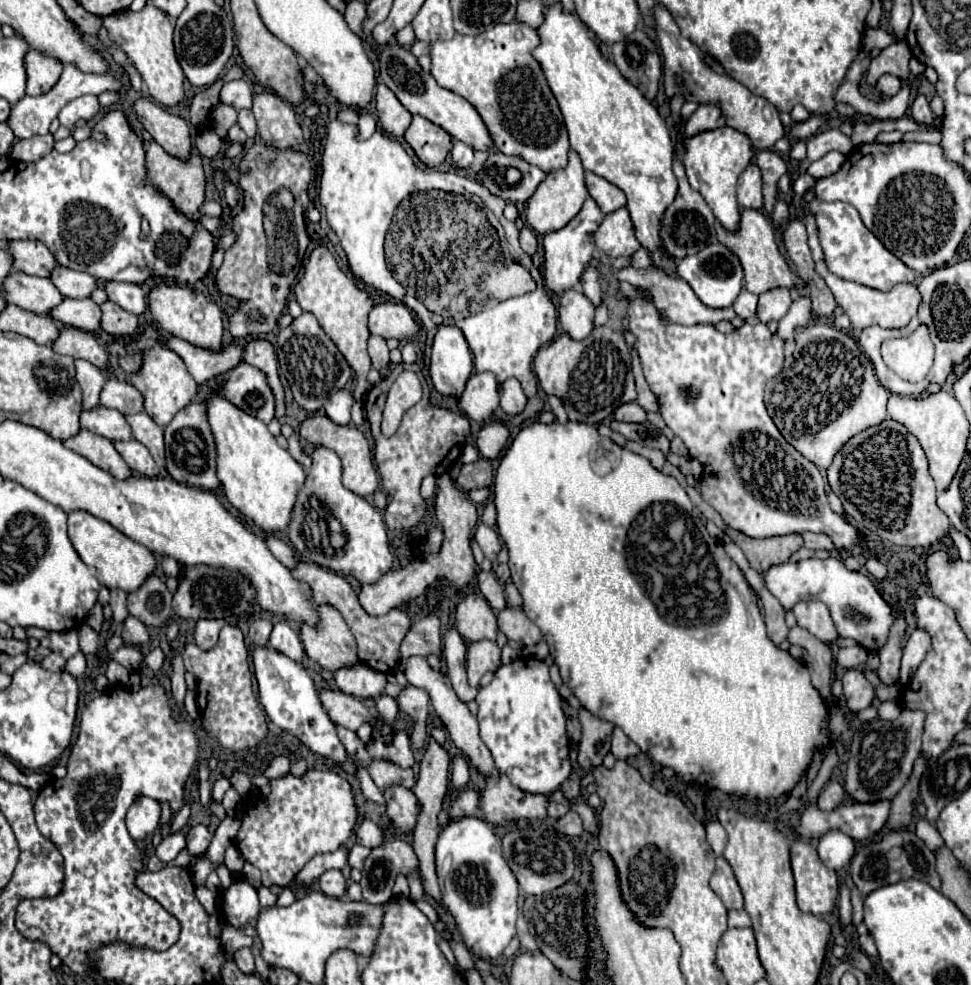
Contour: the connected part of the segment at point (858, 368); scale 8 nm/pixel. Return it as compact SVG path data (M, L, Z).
M813 323L795 331L795 343L793 365L765 387L765 405L787 443L825 471L833 455L853 435L879 425L887 417L889 391L879 385L869 357L847 333L831 325Z

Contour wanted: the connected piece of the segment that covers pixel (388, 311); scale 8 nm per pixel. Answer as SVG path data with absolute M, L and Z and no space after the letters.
M381 303L375 305L369 313L369 331L383 339L415 339L417 323L411 311L403 303Z

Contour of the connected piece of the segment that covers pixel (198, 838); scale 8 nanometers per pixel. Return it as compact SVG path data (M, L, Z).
M205 825L191 827L191 831L187 833L187 847L189 847L189 853L203 855L203 853L207 851L209 843L211 843L211 833L207 831Z

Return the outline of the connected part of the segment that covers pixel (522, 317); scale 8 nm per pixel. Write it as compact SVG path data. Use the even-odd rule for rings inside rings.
M510 249L509 256L513 261L529 269L531 276L537 281L535 293L513 297L511 301L489 303L489 306L484 307L481 313L469 315L463 321L451 321L451 325L463 331L473 351L473 357L475 357L473 363L477 371L491 371L499 383L503 383L509 377L515 377L521 381L525 395L533 397L537 393L537 379L531 371L531 361L543 345L549 345L553 341L555 329L557 329L557 309L543 285L542 274L533 265L532 258L523 249Z

